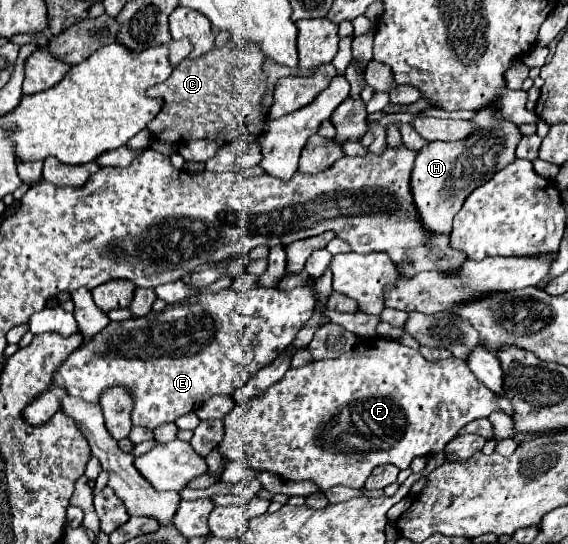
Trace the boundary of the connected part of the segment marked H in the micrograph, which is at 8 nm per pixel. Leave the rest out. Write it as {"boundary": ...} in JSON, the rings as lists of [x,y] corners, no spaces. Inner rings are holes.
{"boundary":[[[478,109],[470,119],[476,125],[474,133],[464,137],[464,141],[432,141],[428,143],[416,157],[412,171],[412,193],[424,227],[436,233],[450,233],[452,219],[460,211],[466,195],[484,185],[492,173],[504,169],[504,165],[512,163],[516,145],[520,143],[520,127],[502,119],[496,109]],[[448,187],[454,187],[456,193],[450,193]]]}

